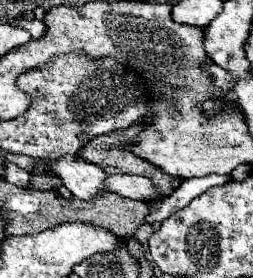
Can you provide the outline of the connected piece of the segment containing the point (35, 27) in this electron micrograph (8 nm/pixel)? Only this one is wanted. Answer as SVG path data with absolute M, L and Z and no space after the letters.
M17 19L17 25L19 25L19 27L23 27L23 29L27 29L27 31L31 33L31 37L33 37L33 39L41 39L41 35L43 35L43 33L47 33L45 23L43 23L43 21L39 21L39 19L35 19L35 21L31 21L31 23L27 23L27 21L23 21L23 19Z

